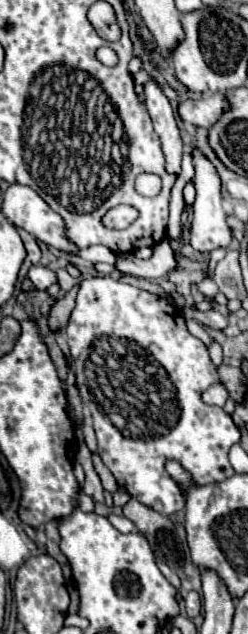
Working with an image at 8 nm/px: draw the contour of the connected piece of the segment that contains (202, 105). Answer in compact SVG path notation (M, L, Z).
M215 93L211 99L187 99L187 101L181 101L177 109L179 109L179 117L187 125L207 129L227 109L227 99L225 99L225 93Z

